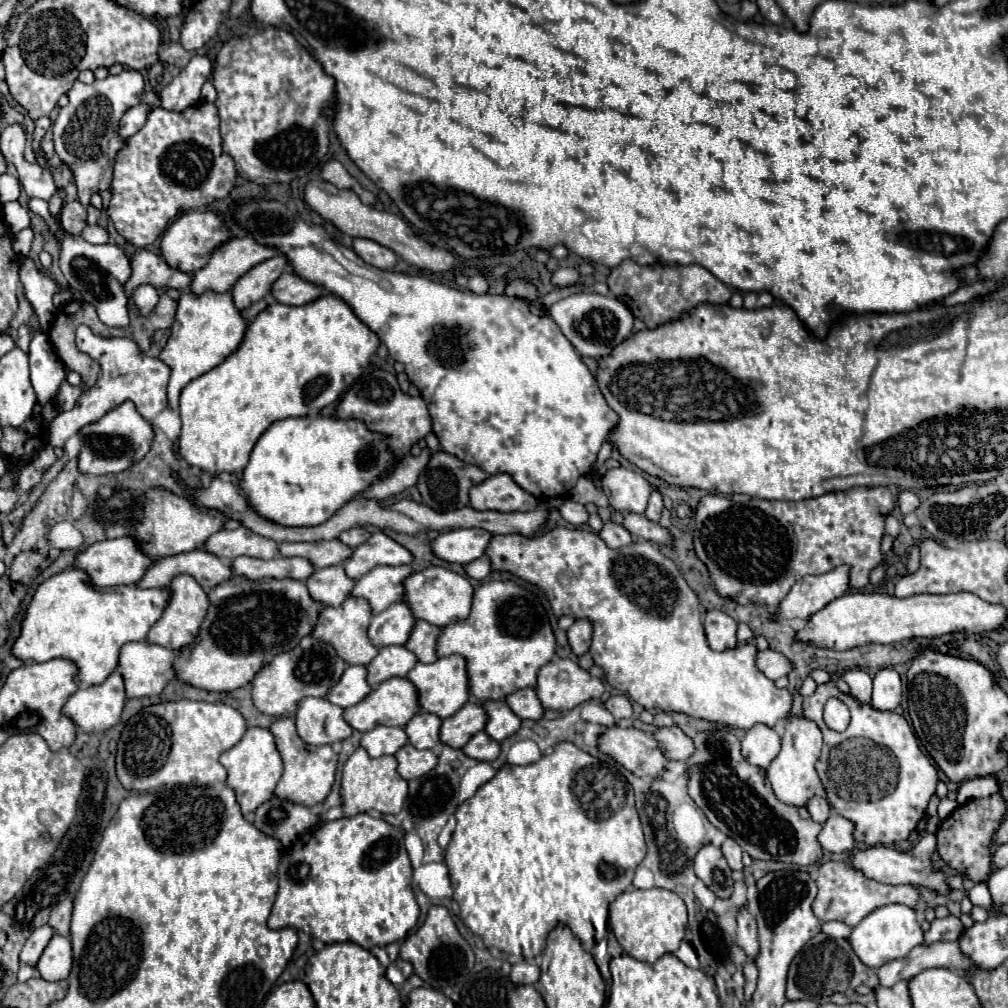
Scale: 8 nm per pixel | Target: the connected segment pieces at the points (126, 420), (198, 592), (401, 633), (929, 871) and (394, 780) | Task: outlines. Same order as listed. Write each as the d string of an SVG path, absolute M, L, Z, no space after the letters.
M124 401L116 409L108 411L100 421L82 427L82 449L80 449L80 471L88 475L120 473L140 461L152 447L154 431L152 423L146 421L132 401Z
M190 575L176 577L176 581L172 581L172 585L168 589L170 589L172 597L170 597L168 607L164 609L164 615L160 617L160 621L150 629L148 641L162 645L162 647L168 647L168 649L174 649L174 651L180 651L182 647L192 645L198 631L200 631L200 625L202 625L206 611L208 611L208 593Z
M392 603L388 609L372 617L368 637L376 647L404 645L416 619L406 603Z
M924 833L922 839L912 847L912 851L896 851L896 849L888 849L888 847L870 847L866 851L852 851L852 865L856 865L856 869L864 871L866 877L880 881L880 883L890 883L890 885L914 885L914 887L924 887L928 891L934 891L938 895L946 895L950 893L950 885L948 885L948 873L944 873L942 869L932 865L930 855L936 849L936 837L930 833Z
M358 747L344 765L342 771L342 799L344 799L344 815L352 817L356 813L378 811L382 815L396 815L402 809L402 803L408 795L408 783L396 771L396 757L370 757L362 747Z

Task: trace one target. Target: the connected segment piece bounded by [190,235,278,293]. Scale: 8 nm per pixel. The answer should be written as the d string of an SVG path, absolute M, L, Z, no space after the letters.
M250 235L230 239L228 243L220 245L216 253L212 253L212 261L208 261L204 269L192 275L190 289L194 293L204 293L204 289L212 289L218 293L230 291L246 271L276 255L278 249L262 245Z

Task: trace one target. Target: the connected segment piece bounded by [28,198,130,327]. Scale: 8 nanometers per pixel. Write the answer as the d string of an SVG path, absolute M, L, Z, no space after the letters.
M30 198L28 208L44 218L50 233L56 237L56 243L60 247L60 269L62 269L68 285L74 287L76 291L80 291L84 295L84 301L96 305L98 317L100 317L100 321L104 325L108 325L108 327L124 327L124 325L128 325L128 321L130 321L128 319L128 297L124 295L124 283L130 277L130 261L122 253L122 249L112 245L112 243L92 245L92 243L84 241L80 235L58 237L58 233L64 231L64 229L50 214L48 202Z

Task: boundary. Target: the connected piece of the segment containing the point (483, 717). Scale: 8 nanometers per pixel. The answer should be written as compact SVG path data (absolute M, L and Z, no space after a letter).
M468 701L460 711L456 711L452 717L442 721L440 727L440 739L446 745L452 747L464 747L470 737L474 737L478 731L482 731L488 723L488 715L478 701Z

